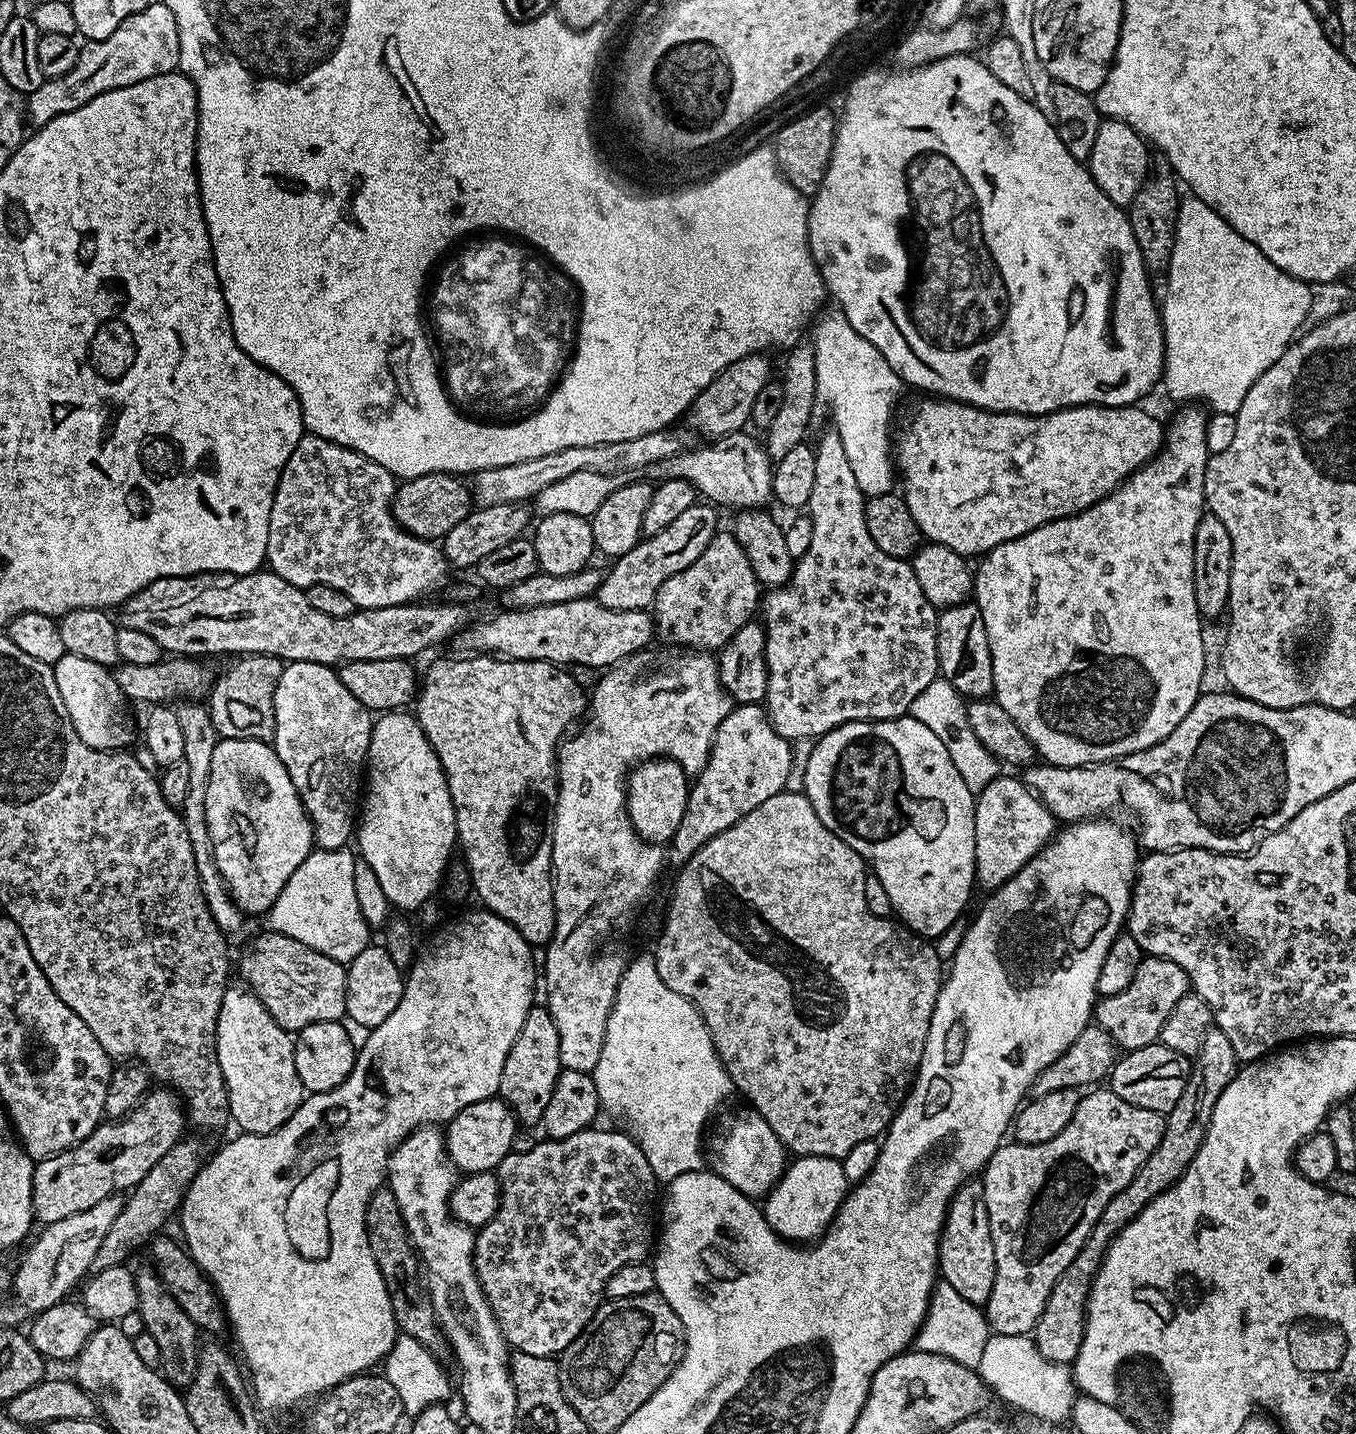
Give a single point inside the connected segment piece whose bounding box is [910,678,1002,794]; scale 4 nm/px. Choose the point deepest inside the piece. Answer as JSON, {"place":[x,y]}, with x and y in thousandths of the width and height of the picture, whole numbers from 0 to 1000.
{"place":[694,493]}

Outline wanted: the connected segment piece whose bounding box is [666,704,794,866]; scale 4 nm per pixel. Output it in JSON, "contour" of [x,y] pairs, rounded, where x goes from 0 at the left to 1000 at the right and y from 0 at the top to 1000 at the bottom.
{"contour":[[[543,491],[527,512],[521,534],[510,545],[503,573],[491,591],[492,599],[499,604],[504,603],[524,584],[553,568],[556,562],[562,562],[565,556],[579,552],[585,529],[585,520],[572,511],[560,491]]]}

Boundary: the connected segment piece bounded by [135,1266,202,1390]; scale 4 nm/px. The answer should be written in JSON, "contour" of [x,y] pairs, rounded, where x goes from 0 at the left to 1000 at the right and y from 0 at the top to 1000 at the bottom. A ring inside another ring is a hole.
{"contour":[[[108,883],[104,887],[100,888],[101,898],[101,911],[100,914],[103,916],[105,928],[111,930],[117,935],[118,942],[118,954],[119,959],[128,968],[131,969],[138,969],[142,964],[145,957],[145,947],[149,939],[149,934],[147,934],[146,927],[143,922],[140,922],[140,916],[134,914],[125,902],[125,900],[118,893],[114,884]]]}

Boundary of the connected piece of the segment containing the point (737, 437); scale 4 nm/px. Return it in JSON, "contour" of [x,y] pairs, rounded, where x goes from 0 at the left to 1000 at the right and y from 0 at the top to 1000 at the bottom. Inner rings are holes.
{"contour":[[[546,300],[527,305],[524,308],[519,308],[517,312],[511,311],[507,315],[501,315],[494,319],[488,319],[487,322],[477,324],[473,328],[474,331],[481,336],[503,333],[503,336],[509,336],[509,339],[512,339],[512,342],[520,349],[528,353],[535,351],[539,356],[563,355],[566,352],[563,351],[570,348],[571,321],[566,318],[564,310],[552,303]]]}

